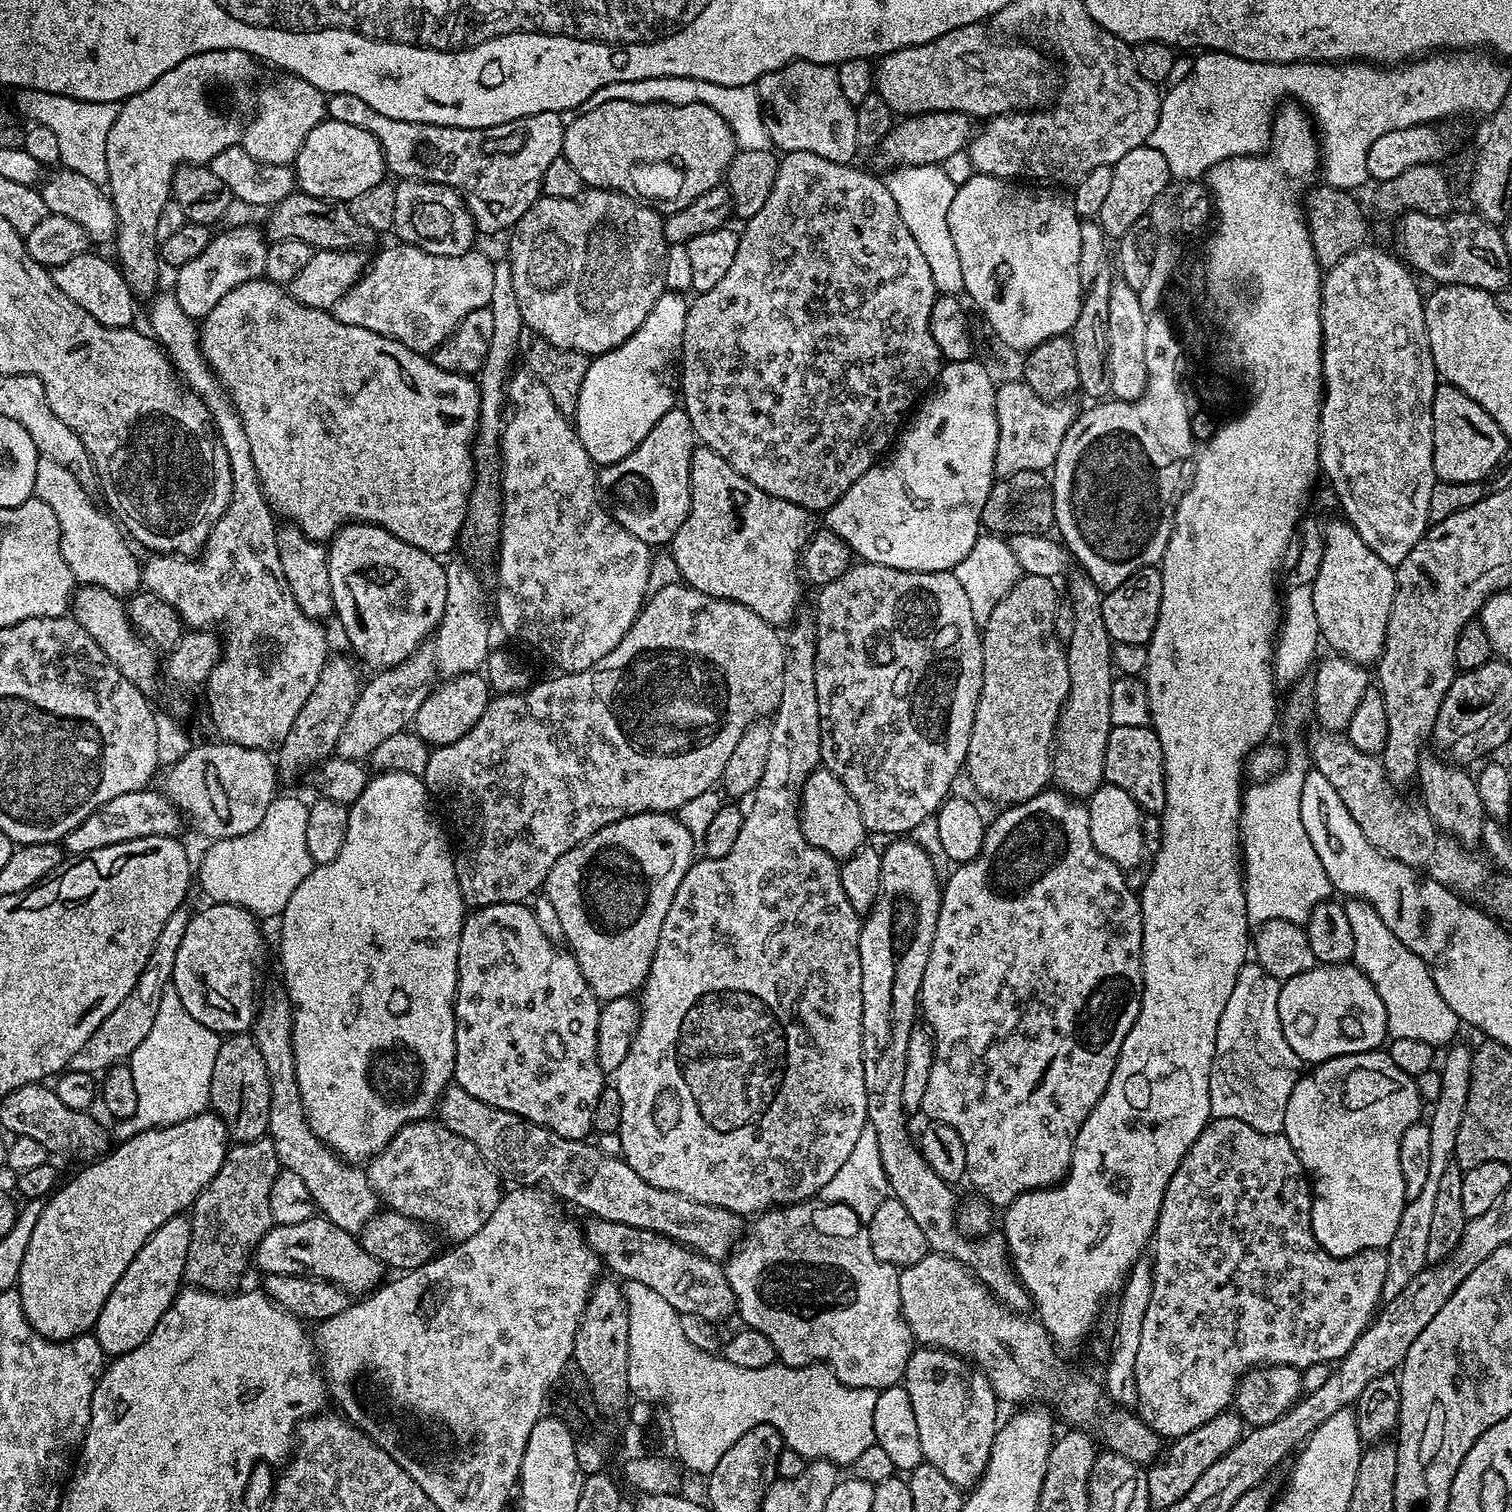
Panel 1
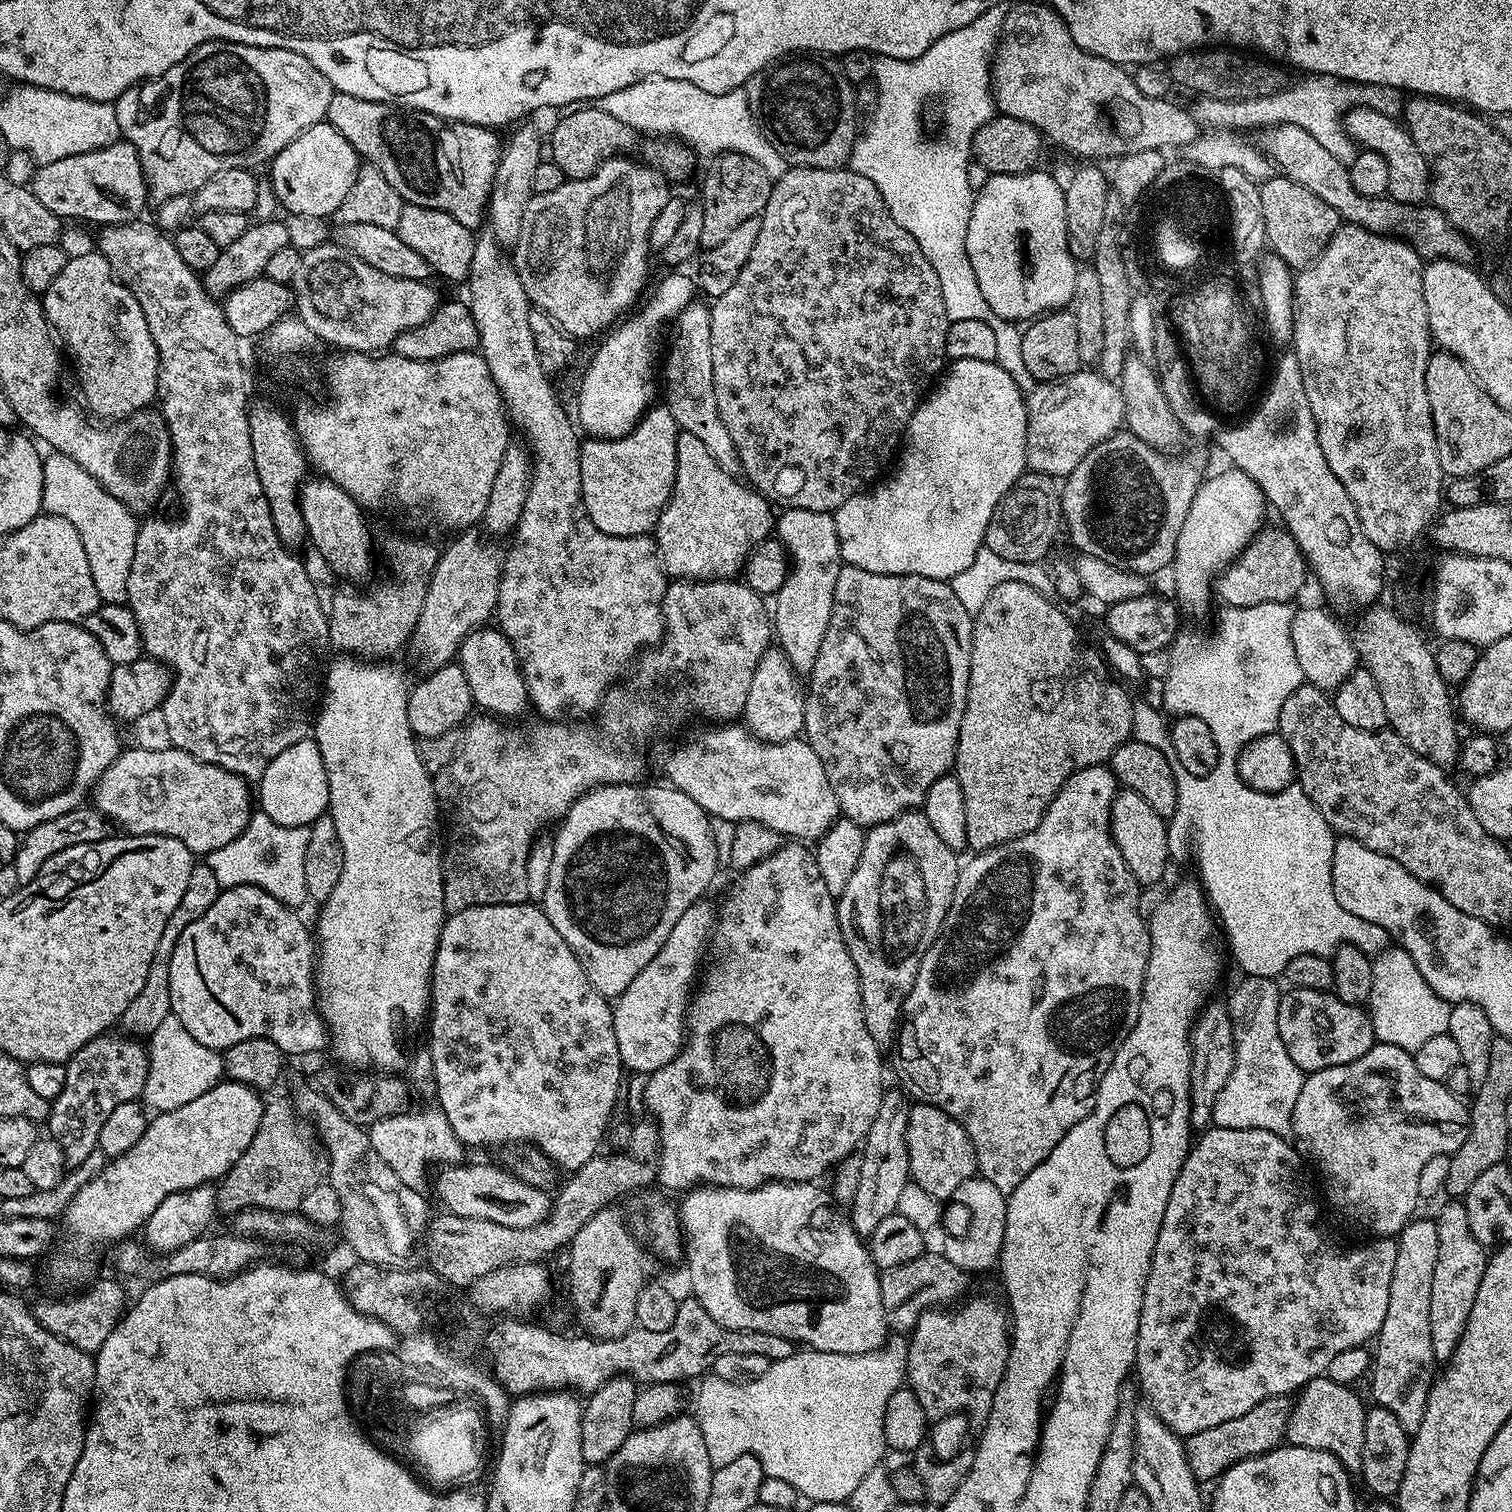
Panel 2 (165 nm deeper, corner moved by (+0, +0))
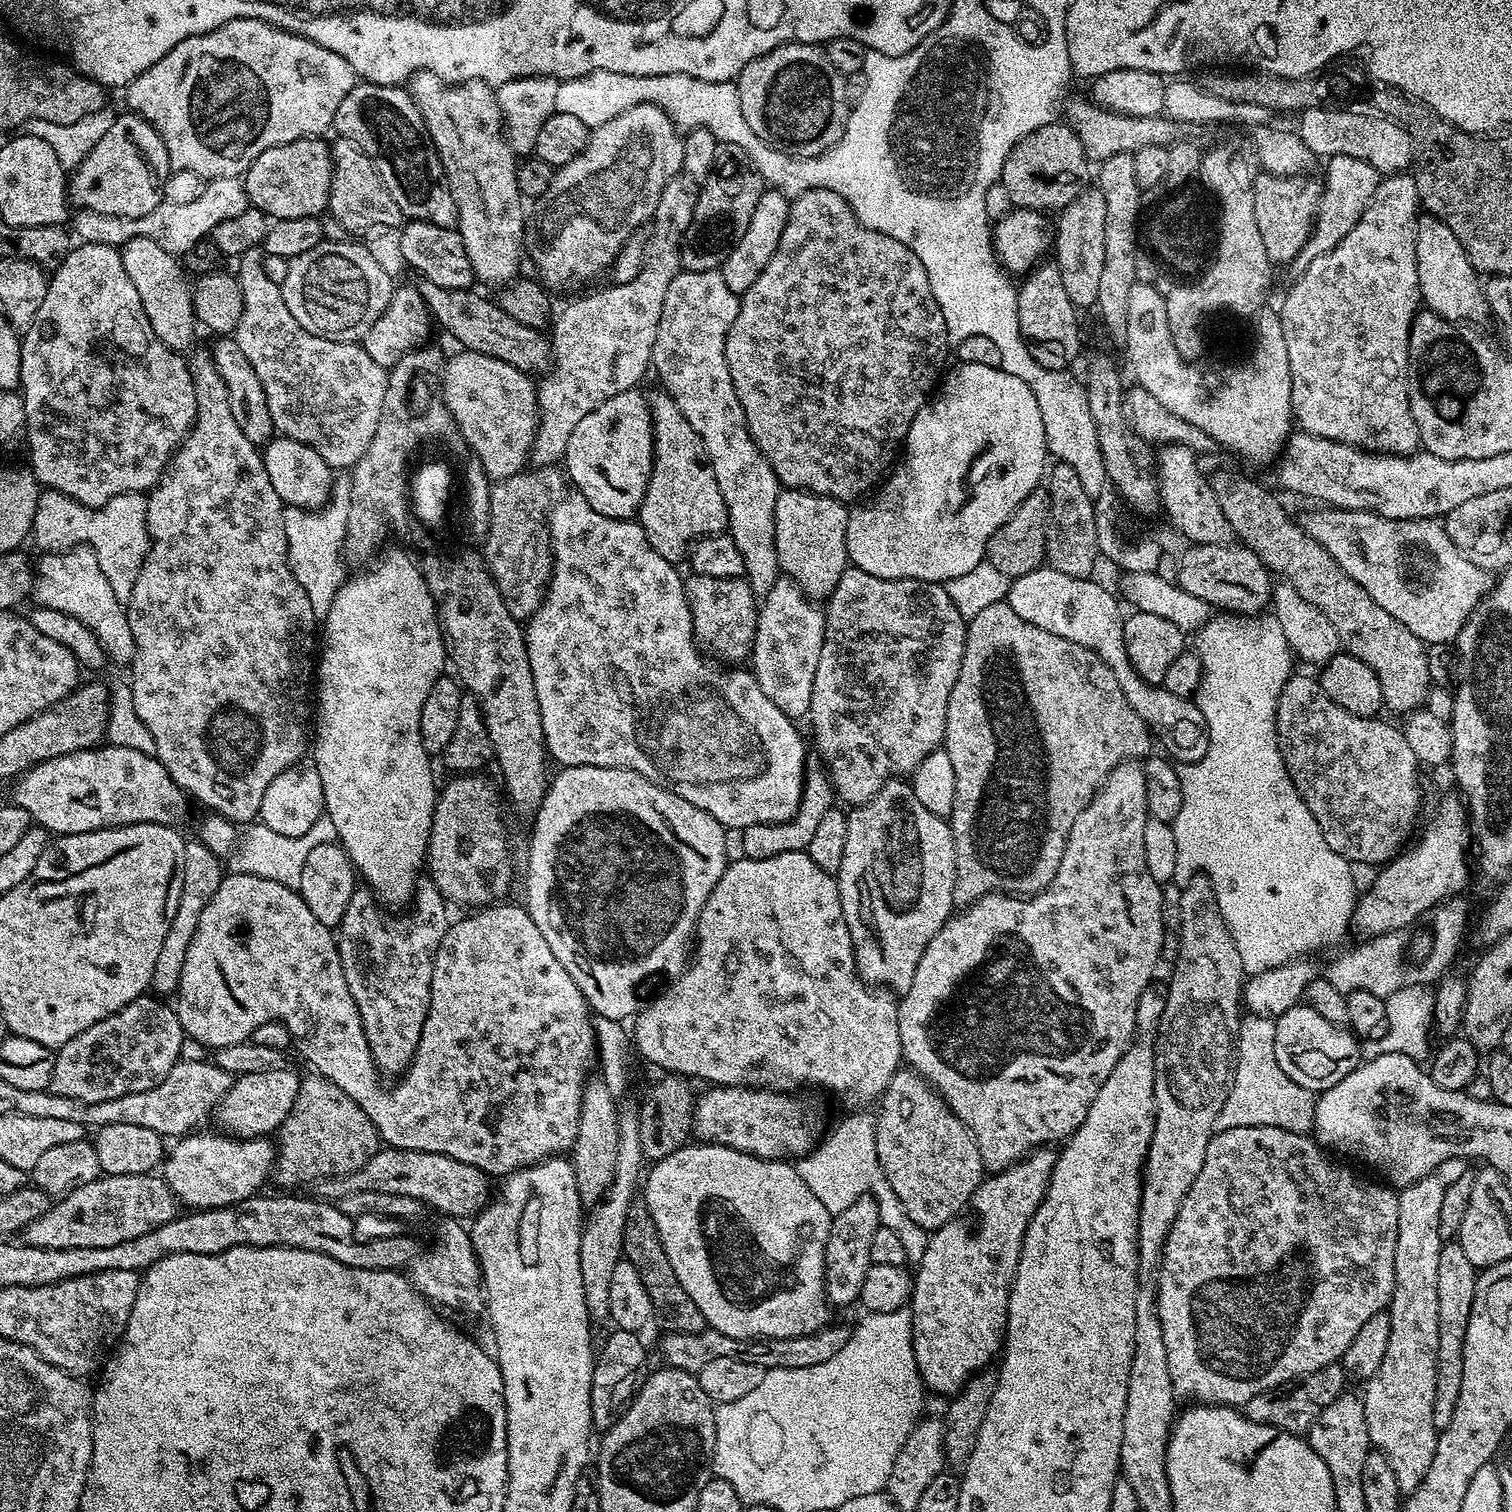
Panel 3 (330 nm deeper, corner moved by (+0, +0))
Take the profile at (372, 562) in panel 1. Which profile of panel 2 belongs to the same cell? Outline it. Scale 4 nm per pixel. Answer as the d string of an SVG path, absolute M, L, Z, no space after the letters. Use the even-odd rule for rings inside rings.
M305 479L300 485L300 509L311 547L326 558L333 577L341 576L344 582L360 582L356 580L364 580L372 572L372 536L364 525L365 513L346 490L329 480L315 479Z

